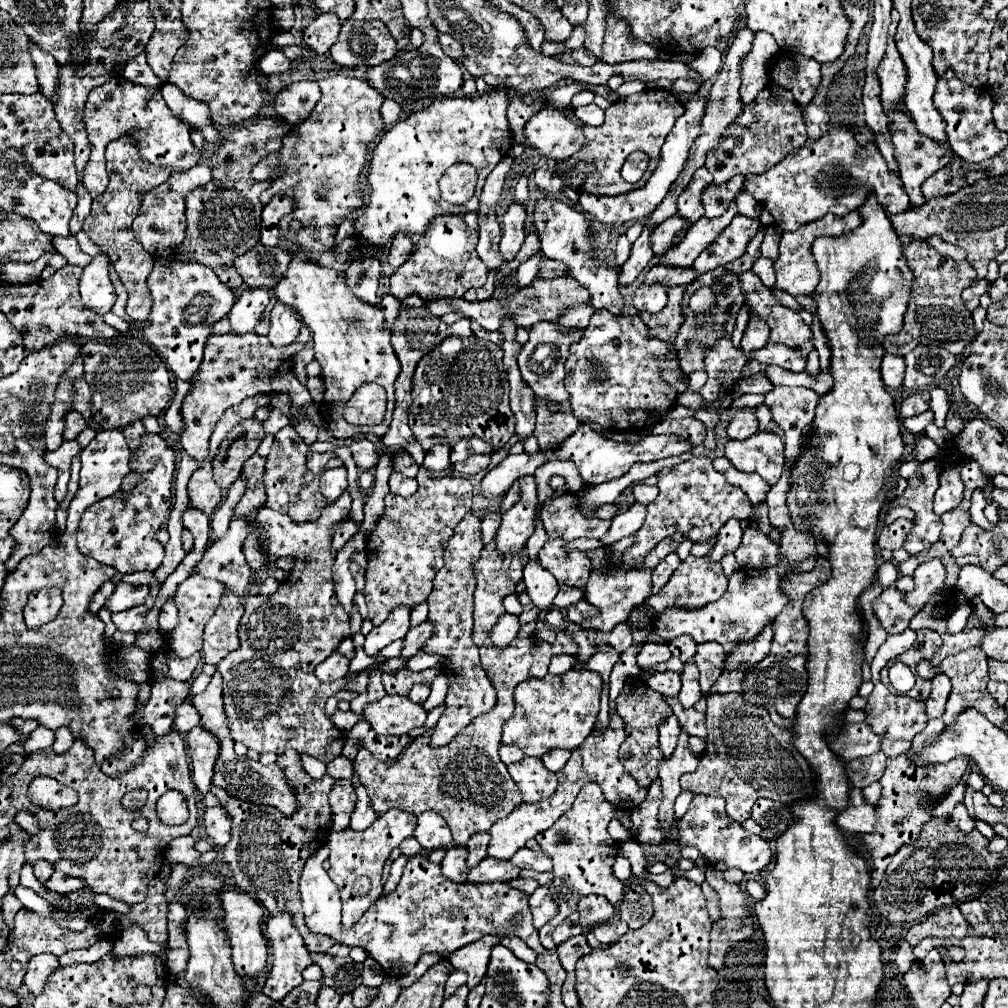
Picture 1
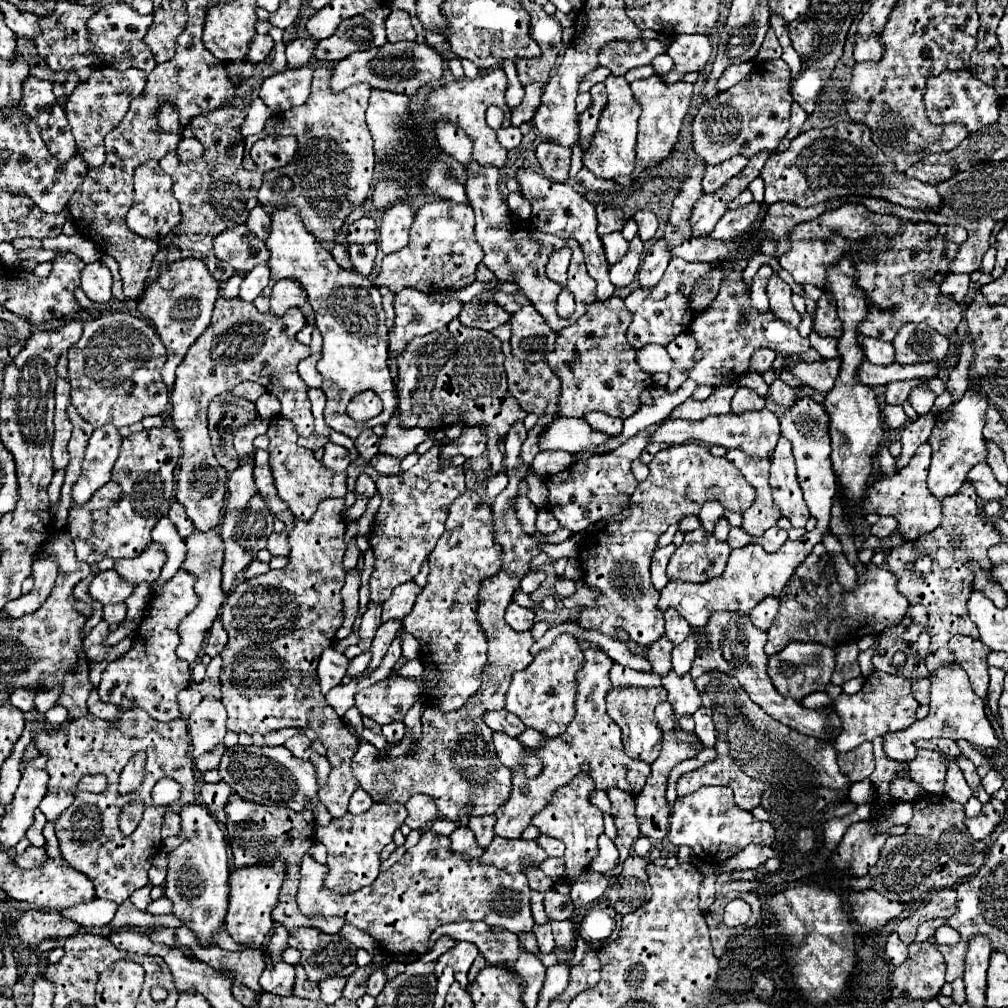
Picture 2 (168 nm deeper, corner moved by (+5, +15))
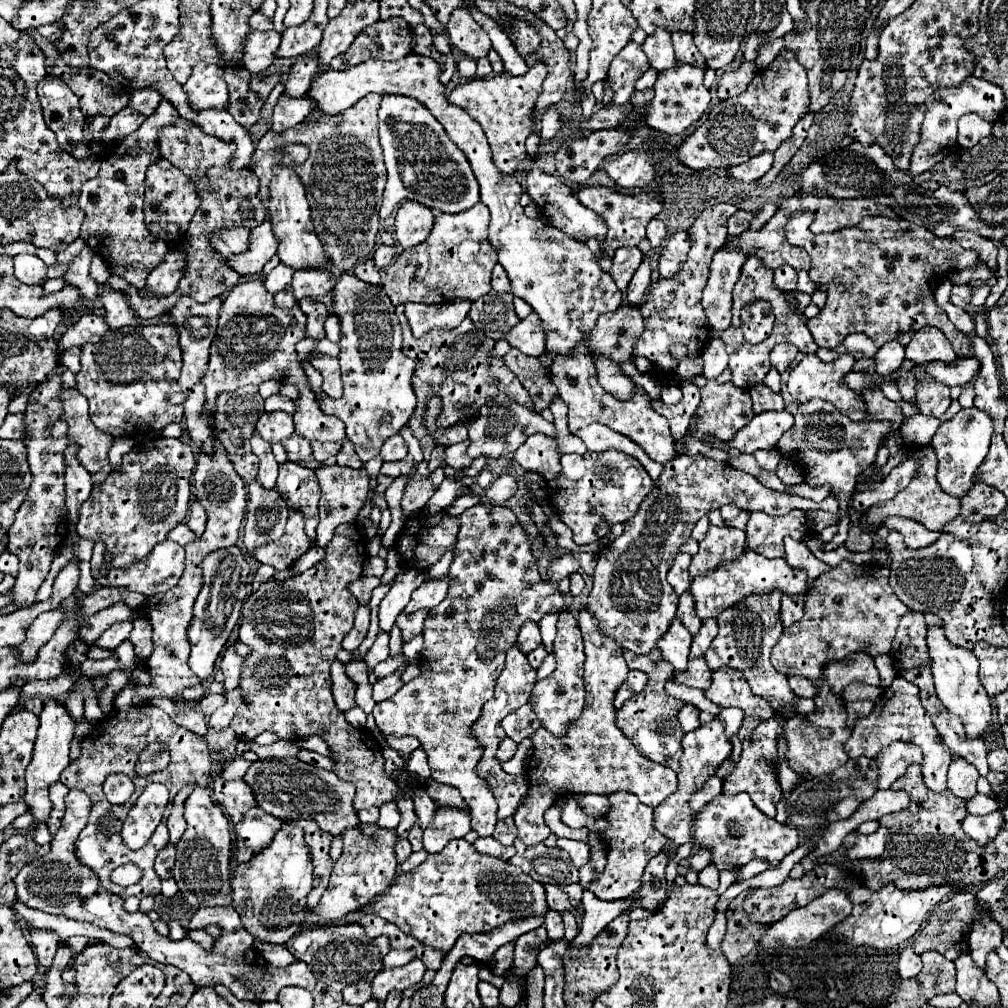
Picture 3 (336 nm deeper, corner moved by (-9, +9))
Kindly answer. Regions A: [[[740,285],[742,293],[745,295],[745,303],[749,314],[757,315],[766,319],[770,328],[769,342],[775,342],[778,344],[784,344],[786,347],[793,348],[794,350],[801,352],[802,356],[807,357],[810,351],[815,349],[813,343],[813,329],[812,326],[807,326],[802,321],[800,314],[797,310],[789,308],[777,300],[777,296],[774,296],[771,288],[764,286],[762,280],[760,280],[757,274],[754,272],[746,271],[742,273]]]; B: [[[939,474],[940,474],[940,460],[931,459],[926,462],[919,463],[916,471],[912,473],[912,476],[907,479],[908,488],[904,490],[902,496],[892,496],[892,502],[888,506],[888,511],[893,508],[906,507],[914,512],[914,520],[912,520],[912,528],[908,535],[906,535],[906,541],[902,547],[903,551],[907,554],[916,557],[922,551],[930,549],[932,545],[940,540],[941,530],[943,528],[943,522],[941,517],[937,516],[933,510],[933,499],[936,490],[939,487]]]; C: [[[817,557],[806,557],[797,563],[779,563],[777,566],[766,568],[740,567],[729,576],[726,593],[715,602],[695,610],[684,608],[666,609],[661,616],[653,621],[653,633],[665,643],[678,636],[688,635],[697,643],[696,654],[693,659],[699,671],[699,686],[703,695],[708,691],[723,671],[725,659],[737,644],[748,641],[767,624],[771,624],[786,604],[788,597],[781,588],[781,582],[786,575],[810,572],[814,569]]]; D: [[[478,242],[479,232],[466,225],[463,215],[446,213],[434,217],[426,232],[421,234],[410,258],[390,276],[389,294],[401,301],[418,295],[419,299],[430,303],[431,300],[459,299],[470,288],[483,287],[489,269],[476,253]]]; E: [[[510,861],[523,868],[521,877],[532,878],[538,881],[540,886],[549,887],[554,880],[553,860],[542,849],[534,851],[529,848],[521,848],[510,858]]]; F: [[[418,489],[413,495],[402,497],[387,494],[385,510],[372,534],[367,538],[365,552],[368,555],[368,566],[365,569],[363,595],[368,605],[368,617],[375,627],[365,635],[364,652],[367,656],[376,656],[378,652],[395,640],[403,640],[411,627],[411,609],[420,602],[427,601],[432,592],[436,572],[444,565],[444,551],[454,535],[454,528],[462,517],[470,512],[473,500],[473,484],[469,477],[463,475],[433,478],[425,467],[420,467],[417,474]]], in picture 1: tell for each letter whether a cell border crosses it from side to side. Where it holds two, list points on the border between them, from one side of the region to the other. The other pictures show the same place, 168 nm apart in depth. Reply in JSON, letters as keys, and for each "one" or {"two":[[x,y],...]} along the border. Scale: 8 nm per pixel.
{"A":"one","B":"one","C":{"two":[[697,644],[710,640],[715,641],[728,653]]},"D":"one","E":{"two":[[523,869],[531,868],[537,871],[552,872]]},"F":{"two":[[410,609],[405,605],[398,605],[375,626]]}}

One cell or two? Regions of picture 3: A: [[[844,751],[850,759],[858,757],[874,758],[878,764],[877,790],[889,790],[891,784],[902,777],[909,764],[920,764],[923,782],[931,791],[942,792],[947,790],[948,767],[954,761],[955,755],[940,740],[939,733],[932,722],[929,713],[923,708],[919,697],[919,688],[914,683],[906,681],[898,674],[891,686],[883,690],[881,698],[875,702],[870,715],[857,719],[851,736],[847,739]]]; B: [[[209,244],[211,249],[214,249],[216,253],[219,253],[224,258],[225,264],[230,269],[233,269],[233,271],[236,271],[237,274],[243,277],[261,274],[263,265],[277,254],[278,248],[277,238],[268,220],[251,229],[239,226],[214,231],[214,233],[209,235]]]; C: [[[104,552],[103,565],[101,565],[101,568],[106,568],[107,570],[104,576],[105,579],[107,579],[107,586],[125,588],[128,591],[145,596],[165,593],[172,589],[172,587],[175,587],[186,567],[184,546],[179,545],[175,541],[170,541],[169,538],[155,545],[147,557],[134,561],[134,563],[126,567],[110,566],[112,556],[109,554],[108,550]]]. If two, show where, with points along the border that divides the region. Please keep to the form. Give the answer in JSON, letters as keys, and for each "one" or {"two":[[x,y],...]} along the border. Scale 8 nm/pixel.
{"A":{"two":[[874,758],[891,742],[897,740],[908,741],[921,752],[923,761],[921,764]]},"B":{"two":[[250,229],[246,249],[239,254],[233,254],[224,258]]},"C":"one"}

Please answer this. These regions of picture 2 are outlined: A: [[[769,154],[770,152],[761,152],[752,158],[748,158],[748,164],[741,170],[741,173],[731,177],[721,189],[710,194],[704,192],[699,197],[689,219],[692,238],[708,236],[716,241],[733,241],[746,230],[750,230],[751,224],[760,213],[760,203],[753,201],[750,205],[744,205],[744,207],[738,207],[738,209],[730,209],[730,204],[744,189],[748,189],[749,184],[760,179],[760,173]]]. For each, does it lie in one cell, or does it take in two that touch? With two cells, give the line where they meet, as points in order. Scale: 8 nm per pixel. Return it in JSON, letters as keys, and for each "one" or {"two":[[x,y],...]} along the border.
{"A":{"two":[[730,209],[716,222],[708,236]]}}

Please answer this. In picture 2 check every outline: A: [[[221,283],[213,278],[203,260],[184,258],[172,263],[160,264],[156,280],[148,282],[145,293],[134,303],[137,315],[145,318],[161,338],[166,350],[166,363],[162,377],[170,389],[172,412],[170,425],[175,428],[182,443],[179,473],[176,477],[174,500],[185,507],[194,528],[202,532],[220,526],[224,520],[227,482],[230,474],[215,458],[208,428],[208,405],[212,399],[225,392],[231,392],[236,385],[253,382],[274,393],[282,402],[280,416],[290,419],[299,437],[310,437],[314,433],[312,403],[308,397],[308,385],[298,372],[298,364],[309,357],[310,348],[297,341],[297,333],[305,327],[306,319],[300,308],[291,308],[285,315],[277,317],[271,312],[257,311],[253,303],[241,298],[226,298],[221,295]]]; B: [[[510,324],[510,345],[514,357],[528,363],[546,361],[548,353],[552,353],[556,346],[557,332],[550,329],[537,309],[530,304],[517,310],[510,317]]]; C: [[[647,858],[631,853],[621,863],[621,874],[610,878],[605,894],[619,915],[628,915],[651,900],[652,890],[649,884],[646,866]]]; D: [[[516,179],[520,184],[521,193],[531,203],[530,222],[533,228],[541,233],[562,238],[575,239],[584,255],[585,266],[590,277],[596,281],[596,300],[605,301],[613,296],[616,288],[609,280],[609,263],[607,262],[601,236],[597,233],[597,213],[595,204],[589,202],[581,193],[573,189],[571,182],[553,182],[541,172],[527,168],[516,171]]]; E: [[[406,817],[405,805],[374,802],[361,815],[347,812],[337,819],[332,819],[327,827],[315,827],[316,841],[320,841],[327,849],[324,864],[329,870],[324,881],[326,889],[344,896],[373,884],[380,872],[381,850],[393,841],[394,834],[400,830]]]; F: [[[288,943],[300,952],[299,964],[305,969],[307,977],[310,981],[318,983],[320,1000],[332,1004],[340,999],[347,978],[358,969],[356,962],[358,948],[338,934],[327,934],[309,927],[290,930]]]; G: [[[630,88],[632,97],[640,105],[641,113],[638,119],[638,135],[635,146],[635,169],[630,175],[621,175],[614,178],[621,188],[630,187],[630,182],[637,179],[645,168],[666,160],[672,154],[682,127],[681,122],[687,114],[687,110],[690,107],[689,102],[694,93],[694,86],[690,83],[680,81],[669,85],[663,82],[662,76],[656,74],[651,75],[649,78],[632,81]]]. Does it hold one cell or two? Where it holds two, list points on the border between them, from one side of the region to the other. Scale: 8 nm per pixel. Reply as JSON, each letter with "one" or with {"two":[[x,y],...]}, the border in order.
{"A":{"two":[[221,295],[214,302],[209,324],[188,347],[176,367],[171,390]]},"B":"one","C":"one","D":"one","E":"one","F":{"two":[[346,978],[343,976],[326,976],[317,982]]},"G":"one"}

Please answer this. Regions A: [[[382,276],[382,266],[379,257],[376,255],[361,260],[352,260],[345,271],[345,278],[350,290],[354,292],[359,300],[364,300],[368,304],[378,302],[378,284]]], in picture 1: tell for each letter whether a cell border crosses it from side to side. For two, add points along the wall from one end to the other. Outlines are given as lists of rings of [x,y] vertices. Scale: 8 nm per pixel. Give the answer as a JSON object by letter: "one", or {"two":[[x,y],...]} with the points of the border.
{"A":"one"}

